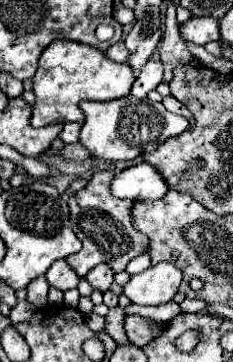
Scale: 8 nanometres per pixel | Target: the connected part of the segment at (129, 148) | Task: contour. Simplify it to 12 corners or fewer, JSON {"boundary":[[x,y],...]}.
{"boundary":[[133,95],[83,101],[79,143],[131,161],[189,127]]}

